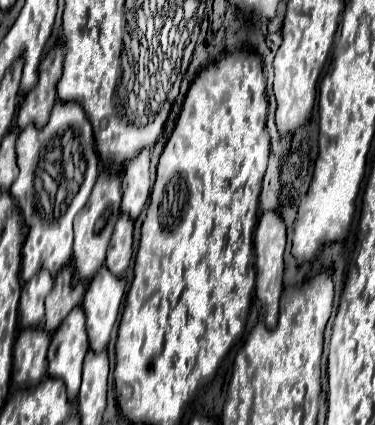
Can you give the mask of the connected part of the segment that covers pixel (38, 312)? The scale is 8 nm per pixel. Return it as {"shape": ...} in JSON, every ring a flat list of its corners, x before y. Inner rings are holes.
{"shape":[[40,270,30,282,24,284,20,298,20,326,32,328,40,326,44,320,44,300,52,290,52,276,48,270]]}

